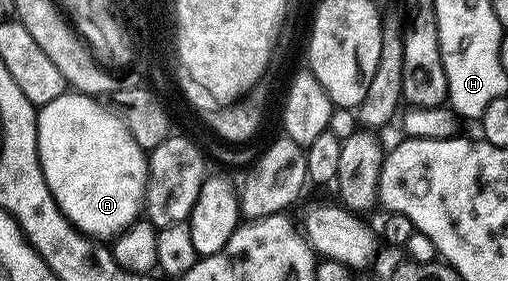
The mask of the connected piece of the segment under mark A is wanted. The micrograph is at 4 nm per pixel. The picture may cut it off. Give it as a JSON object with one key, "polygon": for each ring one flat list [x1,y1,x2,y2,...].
{"polygon":[[66,93,37,111,37,155,41,158,41,168,53,200,69,222,84,235,116,237,137,222,142,214,145,186,149,180,146,148,138,145,119,116,94,96]]}

